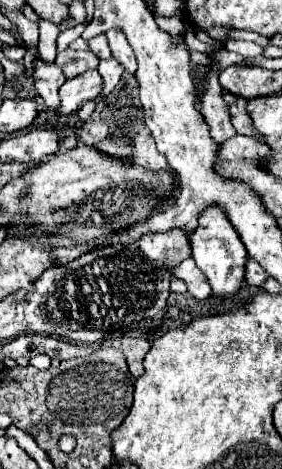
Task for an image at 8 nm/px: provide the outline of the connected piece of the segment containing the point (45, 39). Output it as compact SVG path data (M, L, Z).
M47 19L39 21L39 43L37 43L37 51L41 55L43 61L53 63L55 55L57 55L57 35L59 35L59 27Z

